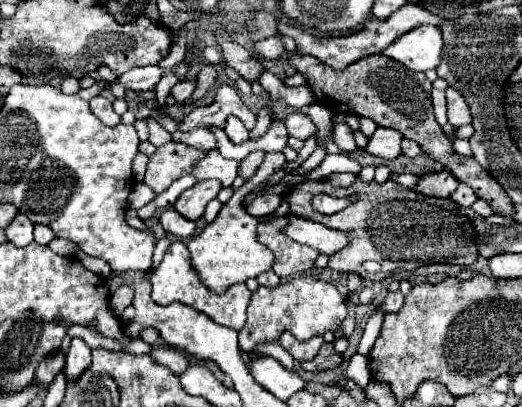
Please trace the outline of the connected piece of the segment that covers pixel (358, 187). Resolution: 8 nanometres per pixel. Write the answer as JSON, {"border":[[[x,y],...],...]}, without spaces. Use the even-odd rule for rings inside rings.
{"border":[[[355,175],[351,187],[335,187],[325,179],[309,179],[297,187],[291,187],[285,197],[291,213],[327,225],[329,229],[341,229],[341,233],[349,233],[349,245],[329,257],[327,267],[333,271],[359,273],[365,279],[381,281],[393,271],[413,271],[425,263],[447,261],[457,265],[469,265],[477,259],[475,233],[467,213],[459,211],[451,199],[427,197],[395,183],[393,179],[387,179],[379,185],[375,181],[365,183],[359,175]],[[315,193],[327,193],[331,197],[347,197],[349,193],[361,193],[363,205],[349,205],[335,215],[321,215],[311,207],[311,197]]]}

